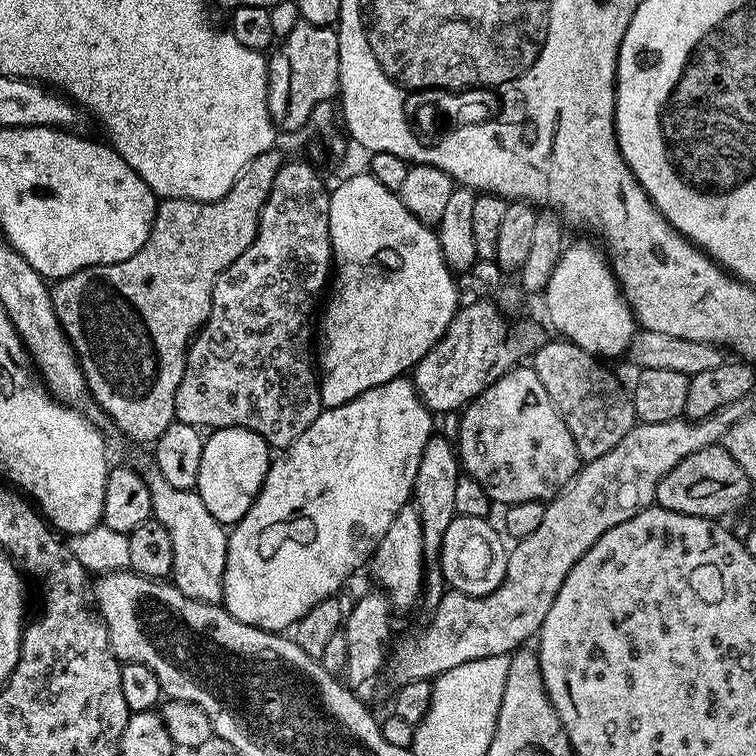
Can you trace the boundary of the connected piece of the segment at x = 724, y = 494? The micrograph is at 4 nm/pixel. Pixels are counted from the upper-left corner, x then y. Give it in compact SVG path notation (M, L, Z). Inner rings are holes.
M711 444L708 448L694 450L670 474L666 474L656 487L655 503L666 510L674 510L678 514L691 516L707 516L709 518L724 518L731 512L736 512L748 500L754 488L754 482L730 458L730 454L720 444Z

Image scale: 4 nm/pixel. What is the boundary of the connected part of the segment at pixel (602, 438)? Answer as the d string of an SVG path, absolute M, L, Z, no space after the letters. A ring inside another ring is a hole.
M563 338L543 341L533 353L530 367L538 375L539 382L550 395L555 408L562 414L567 429L575 440L575 448L579 452L581 461L590 462L600 458L608 450L612 450L629 433L636 423L636 411L633 408L631 393L620 384L619 380L601 364L597 357L582 350L581 347Z

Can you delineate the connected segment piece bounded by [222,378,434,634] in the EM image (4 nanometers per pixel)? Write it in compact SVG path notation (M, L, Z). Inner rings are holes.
M411 379L391 380L382 386L374 386L361 396L356 396L342 406L324 408L318 418L295 440L289 448L283 449L271 461L269 472L262 482L260 493L254 498L253 504L244 517L228 532L228 553L226 554L226 570L224 571L224 598L222 607L230 615L238 618L238 622L246 622L246 626L261 628L267 632L287 633L299 620L306 615L318 602L333 599L336 591L359 570L371 561L378 542L390 530L390 522L394 522L394 514L402 510L413 499L412 487L418 478L418 462L422 462L422 450L426 450L426 442L434 435L432 428L433 413L420 400L416 393L416 385Z

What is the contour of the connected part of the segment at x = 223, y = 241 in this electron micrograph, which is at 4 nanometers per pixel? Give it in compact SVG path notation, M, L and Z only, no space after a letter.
M278 152L258 154L221 200L161 199L156 221L138 254L122 262L78 270L72 276L55 281L51 289L52 305L80 359L91 399L96 399L117 426L140 444L155 445L166 426L176 419L176 395L186 366L188 346L208 320L218 278L248 249L250 242L254 242L260 211L282 163Z

